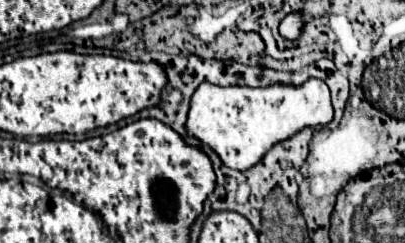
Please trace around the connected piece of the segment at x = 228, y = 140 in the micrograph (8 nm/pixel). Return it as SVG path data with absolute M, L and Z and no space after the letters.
M309 79L301 87L273 85L265 89L201 83L191 99L187 133L209 145L229 169L245 171L259 163L277 141L292 137L303 127L327 125L331 121L333 107L329 87L319 79Z

